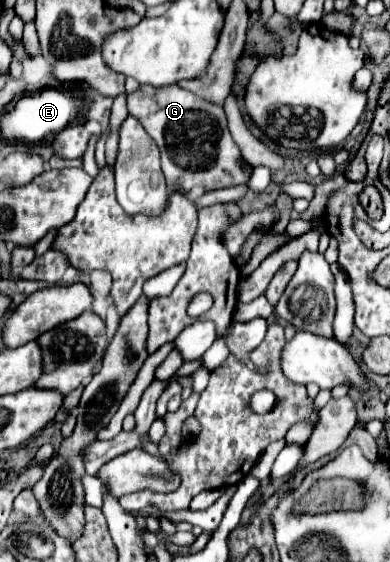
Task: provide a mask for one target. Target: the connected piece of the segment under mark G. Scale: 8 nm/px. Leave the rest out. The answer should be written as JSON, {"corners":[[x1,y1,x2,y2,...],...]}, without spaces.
{"corners":[[141,84,137,92,127,94,127,110,159,146,161,166,171,188,179,188,181,192,189,192,195,186,215,190,249,180,251,172,243,168,245,160,229,134,227,116,219,106,193,96,177,84,159,88]]}

